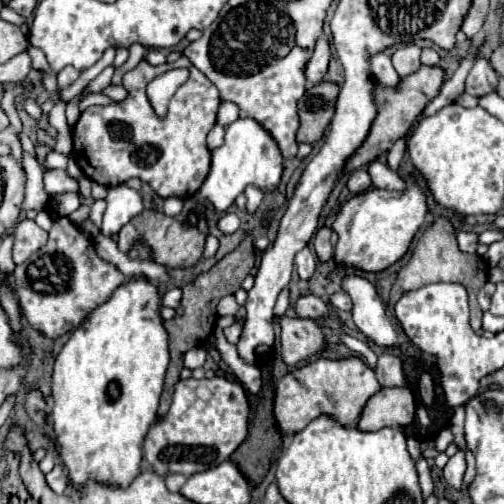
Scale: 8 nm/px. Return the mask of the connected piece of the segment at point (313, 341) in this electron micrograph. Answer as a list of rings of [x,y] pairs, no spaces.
[[[281,318],[281,356],[285,364],[293,366],[325,350],[325,346],[325,334],[315,320]]]

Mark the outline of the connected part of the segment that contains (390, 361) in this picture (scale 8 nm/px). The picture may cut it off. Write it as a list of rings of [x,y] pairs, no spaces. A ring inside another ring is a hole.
[[[381,354],[377,362],[377,380],[383,388],[393,388],[393,386],[403,386],[403,370],[401,370],[401,360],[391,354]]]

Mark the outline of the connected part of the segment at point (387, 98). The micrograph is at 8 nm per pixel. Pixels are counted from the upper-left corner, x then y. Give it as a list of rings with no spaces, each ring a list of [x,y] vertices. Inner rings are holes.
[[[421,66],[411,76],[403,76],[399,82],[399,88],[383,88],[383,84],[375,82],[373,100],[377,106],[377,116],[375,116],[371,130],[369,130],[367,138],[363,140],[363,144],[353,152],[353,156],[343,166],[343,174],[349,174],[355,168],[361,168],[361,166],[373,162],[377,156],[385,154],[393,142],[397,142],[401,136],[405,136],[409,132],[413,120],[417,120],[417,116],[423,112],[427,102],[431,102],[439,94],[441,86],[443,86],[443,70],[433,68],[433,66]]]

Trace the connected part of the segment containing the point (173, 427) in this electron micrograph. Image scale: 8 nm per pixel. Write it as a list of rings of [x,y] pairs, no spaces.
[[[187,378],[181,380],[175,386],[175,394],[173,394],[173,402],[169,412],[165,414],[165,418],[161,422],[155,422],[145,438],[143,450],[145,450],[145,460],[153,466],[153,470],[159,476],[167,476],[167,474],[197,474],[203,472],[207,468],[215,468],[221,462],[225,462],[235,450],[237,446],[245,440],[247,436],[247,418],[249,418],[249,400],[247,394],[243,390],[243,386],[239,382],[229,382],[225,378],[203,378],[203,380],[195,380],[195,378]]]

